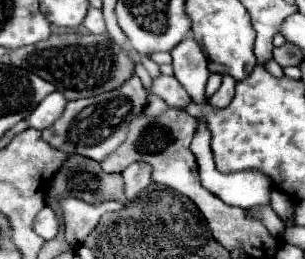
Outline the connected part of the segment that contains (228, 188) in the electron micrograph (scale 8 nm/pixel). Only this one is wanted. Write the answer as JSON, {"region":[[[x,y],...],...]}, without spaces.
{"region":[[[198,118],[198,126],[196,126],[196,134],[194,134],[194,140],[192,140],[192,154],[196,156],[196,162],[198,162],[198,174],[200,174],[200,182],[206,190],[214,192],[218,198],[222,198],[222,202],[230,204],[230,206],[240,206],[240,208],[254,208],[254,206],[268,206],[270,204],[270,192],[272,192],[272,180],[258,172],[258,170],[240,170],[240,172],[220,172],[216,166],[214,166],[214,160],[212,160],[212,152],[210,152],[210,130],[208,130],[208,124],[206,120]]]}

